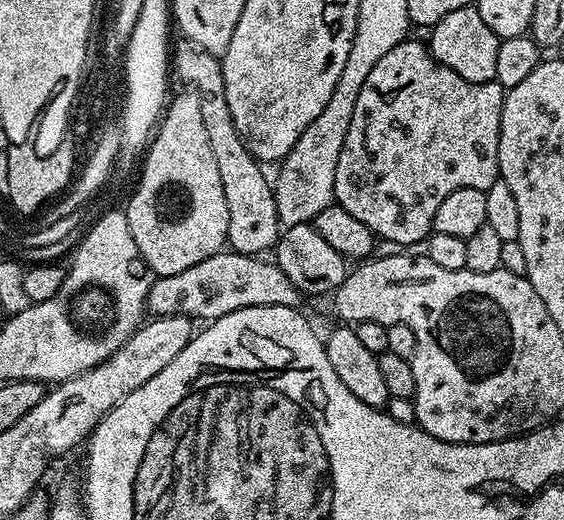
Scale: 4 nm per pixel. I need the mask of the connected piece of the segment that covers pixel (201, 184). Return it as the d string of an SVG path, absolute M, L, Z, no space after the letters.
M183 89L174 99L175 96L166 104L165 114L146 148L147 160L143 163L139 184L125 204L133 241L137 241L141 257L156 276L179 273L224 250L229 229L229 205L225 205L225 189L221 185L217 161L213 149L209 149L209 137L201 122L200 101L190 89Z

